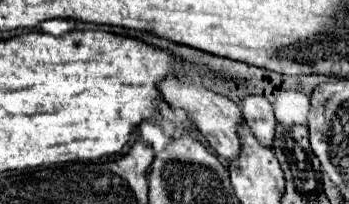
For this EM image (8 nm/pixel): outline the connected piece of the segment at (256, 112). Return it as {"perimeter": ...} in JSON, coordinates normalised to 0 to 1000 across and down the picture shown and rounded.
{"perimeter":[[[708,471],[696,490],[696,578],[719,627],[725,667],[765,725],[782,725],[794,578],[782,559],[782,520],[759,471]]]}

